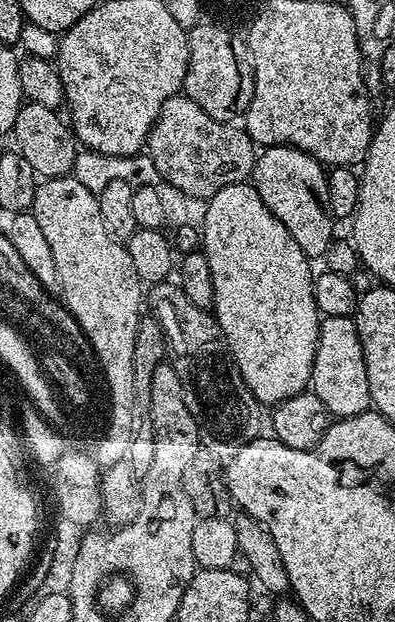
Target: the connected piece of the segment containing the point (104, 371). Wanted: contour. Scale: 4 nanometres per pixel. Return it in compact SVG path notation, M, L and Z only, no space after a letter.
M75 175L53 177L35 186L35 198L30 207L30 213L37 219L49 247L53 251L53 263L57 267L59 280L58 292L63 293L62 304L75 317L83 335L87 337L101 376L107 380L107 389L111 392L111 422L106 426L110 436L95 456L100 466L108 467L124 460L128 456L132 432L135 427L137 404L135 405L135 385L137 378L133 367L133 343L137 335L141 310L145 305L145 285L140 281L137 271L133 271L133 259L129 259L127 246L122 241L115 241L105 231L105 223L101 223L99 198L83 181L78 181Z

